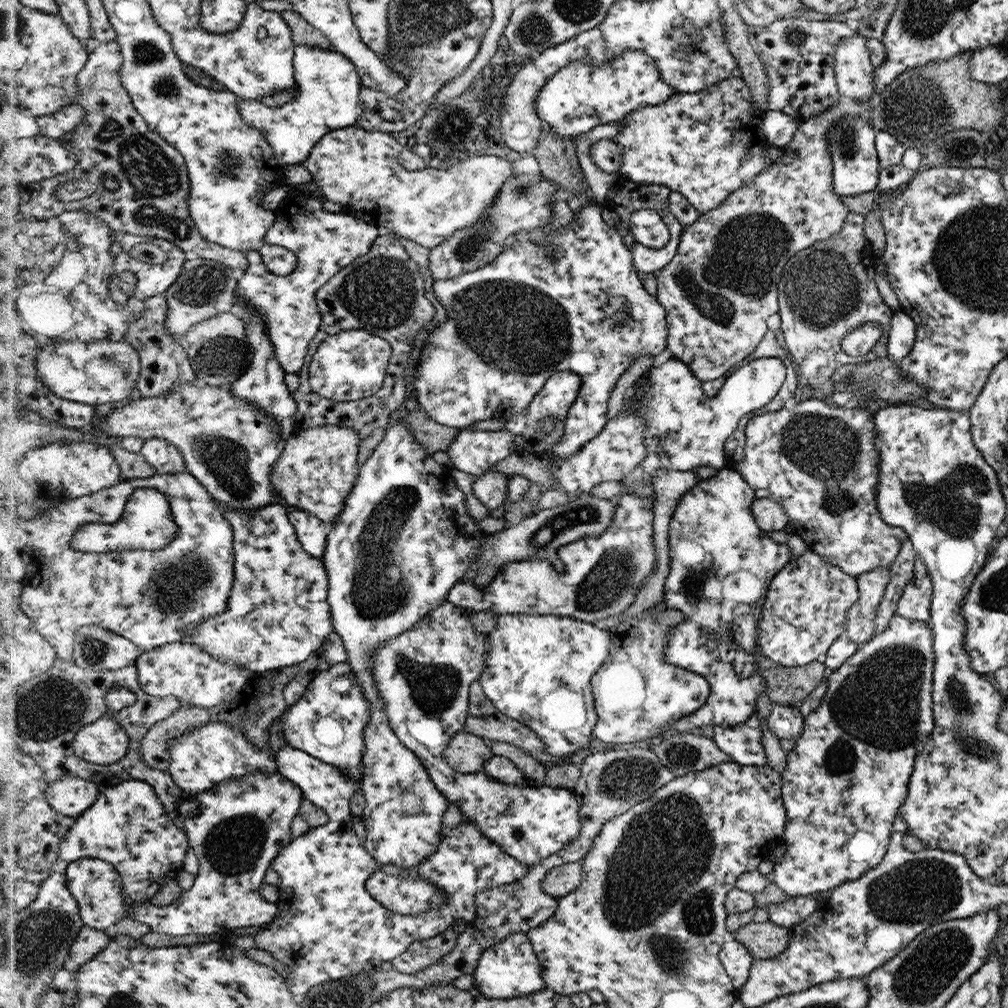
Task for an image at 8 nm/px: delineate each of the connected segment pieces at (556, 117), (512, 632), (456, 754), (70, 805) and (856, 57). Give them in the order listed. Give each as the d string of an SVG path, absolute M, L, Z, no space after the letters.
M627 50L602 66L573 60L553 74L543 87L536 96L536 114L547 131L563 138L588 132L601 124L620 122L638 107L656 106L680 94L665 83L653 58L643 50Z
M498 614L498 627L486 634L489 650L487 650L486 669L480 678L480 683L484 687L485 694L494 702L497 709L502 714L508 715L511 719L517 720L529 726L541 738L545 744L545 752L550 756L558 756L558 758L567 758L576 751L581 751L590 744L593 739L593 730L597 724L596 699L593 697L592 678L593 674L605 664L609 658L611 650L612 635L609 629L604 629L599 624L582 622L576 618L560 617L550 615L532 615L532 614Z
M466 730L458 732L444 750L444 757L452 770L468 775L482 771L493 755L484 739Z
M64 776L50 784L46 797L56 812L80 818L93 809L100 798L100 785L80 776Z
M855 34L837 42L834 70L842 98L868 101L874 95L875 66L871 63L867 38Z

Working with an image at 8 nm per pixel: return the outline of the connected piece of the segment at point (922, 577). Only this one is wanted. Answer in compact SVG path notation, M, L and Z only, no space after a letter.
M918 556L915 558L915 566L914 576L903 588L895 614L902 615L906 619L930 624L933 579L929 575L929 570L926 570L925 562Z

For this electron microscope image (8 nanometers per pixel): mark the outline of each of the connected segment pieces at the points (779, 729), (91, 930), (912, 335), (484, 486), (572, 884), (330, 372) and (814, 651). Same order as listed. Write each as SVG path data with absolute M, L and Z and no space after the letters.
M773 703L767 725L778 738L797 740L802 734L805 718L799 707Z
M84 925L65 968L74 972L80 971L85 964L92 962L101 952L104 952L112 941L113 938L107 931Z
M901 311L894 313L893 327L889 332L888 358L890 361L900 362L910 354L917 336L916 332L916 324L907 314Z
M488 470L482 476L477 476L473 482L473 495L491 512L505 504L509 493L509 478L511 475Z
M581 861L566 863L554 867L541 881L541 889L544 893L557 899L573 893L581 885L583 878L583 866Z
M344 330L326 338L315 350L312 364L308 366L311 389L322 398L336 402L352 402L368 398L384 384L393 349L386 339L364 330Z
M810 550L792 558L773 578L763 602L763 614L759 620L758 645L762 655L778 665L801 667L814 661L824 663L830 645L846 630L847 612L858 600L860 590L857 578L840 570L838 565Z

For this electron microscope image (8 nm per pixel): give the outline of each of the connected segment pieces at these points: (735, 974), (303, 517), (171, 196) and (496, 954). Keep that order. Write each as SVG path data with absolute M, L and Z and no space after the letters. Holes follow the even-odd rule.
M727 938L720 952L720 959L732 976L733 985L740 988L749 980L749 970L756 956L745 946L745 943Z
M289 509L288 515L296 527L297 538L304 549L314 558L322 559L330 526L304 510Z
M117 40L95 44L86 68L80 74L80 96L75 100L87 112L85 121L74 131L60 137L59 140L79 158L79 165L70 173L44 179L40 182L23 185L23 201L21 212L25 218L50 219L73 210L93 211L103 218L115 231L138 234L144 237L164 238L177 243L188 254L189 260L207 258L227 264L233 269L247 271L250 266L248 252L226 248L217 242L206 240L198 228L190 210L190 197L193 186L190 178L189 166L186 157L176 146L172 146L161 134L154 132L137 106L133 103L133 96L125 87L122 80L122 69L125 65L125 54ZM72 177L88 179L98 185L98 192L84 200L66 202L62 200L57 190L61 184L68 182Z
M512 933L481 954L473 976L474 988L486 998L518 998L547 988L543 966L527 933Z

